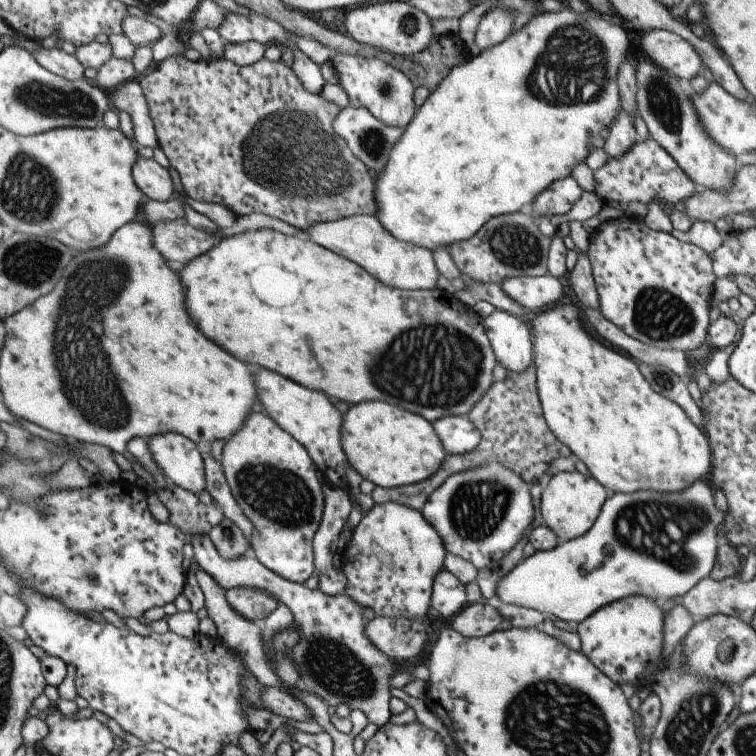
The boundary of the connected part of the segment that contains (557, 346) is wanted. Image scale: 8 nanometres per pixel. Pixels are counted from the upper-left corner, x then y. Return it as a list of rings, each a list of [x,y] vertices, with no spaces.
[[[560,301],[536,312],[531,322],[536,388],[542,416],[552,437],[584,464],[598,484],[613,493],[635,490],[677,492],[695,480],[708,479],[711,450],[703,431],[693,425],[677,404],[657,396],[657,392],[649,388],[633,360],[589,336],[579,322],[577,309],[579,306]]]

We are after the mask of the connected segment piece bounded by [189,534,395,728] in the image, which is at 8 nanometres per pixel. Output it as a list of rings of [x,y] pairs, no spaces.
[[[208,534],[191,536],[189,544],[199,568],[221,589],[255,588],[273,596],[291,612],[299,640],[287,650],[287,656],[295,664],[301,686],[307,693],[323,698],[327,706],[345,704],[351,711],[357,709],[364,714],[367,723],[378,728],[387,723],[391,715],[389,691],[393,688],[389,686],[389,680],[395,676],[395,666],[393,668],[389,658],[367,640],[365,619],[361,617],[363,608],[359,604],[353,604],[344,593],[328,596],[317,588],[309,590],[303,584],[284,580],[262,566],[251,553],[237,558],[221,558]]]

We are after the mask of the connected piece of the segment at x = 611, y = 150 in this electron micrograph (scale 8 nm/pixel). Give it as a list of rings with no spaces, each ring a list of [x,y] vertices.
[[[619,106],[617,116],[609,124],[609,130],[601,148],[609,158],[619,158],[635,144],[636,138],[631,118]]]

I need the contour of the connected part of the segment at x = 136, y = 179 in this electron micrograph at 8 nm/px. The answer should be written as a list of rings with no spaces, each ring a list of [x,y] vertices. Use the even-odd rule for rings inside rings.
[[[137,156],[131,166],[131,178],[139,191],[150,200],[166,202],[171,199],[173,184],[168,170],[161,168],[152,159],[146,160]]]

